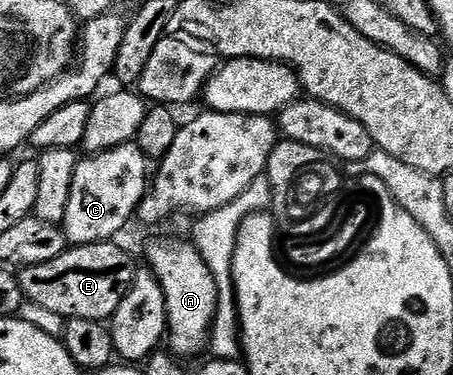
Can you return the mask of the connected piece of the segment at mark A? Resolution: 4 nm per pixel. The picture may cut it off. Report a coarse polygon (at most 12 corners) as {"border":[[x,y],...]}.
{"border":[[153,236],[145,260],[178,357],[206,347],[215,278],[192,239]]}

